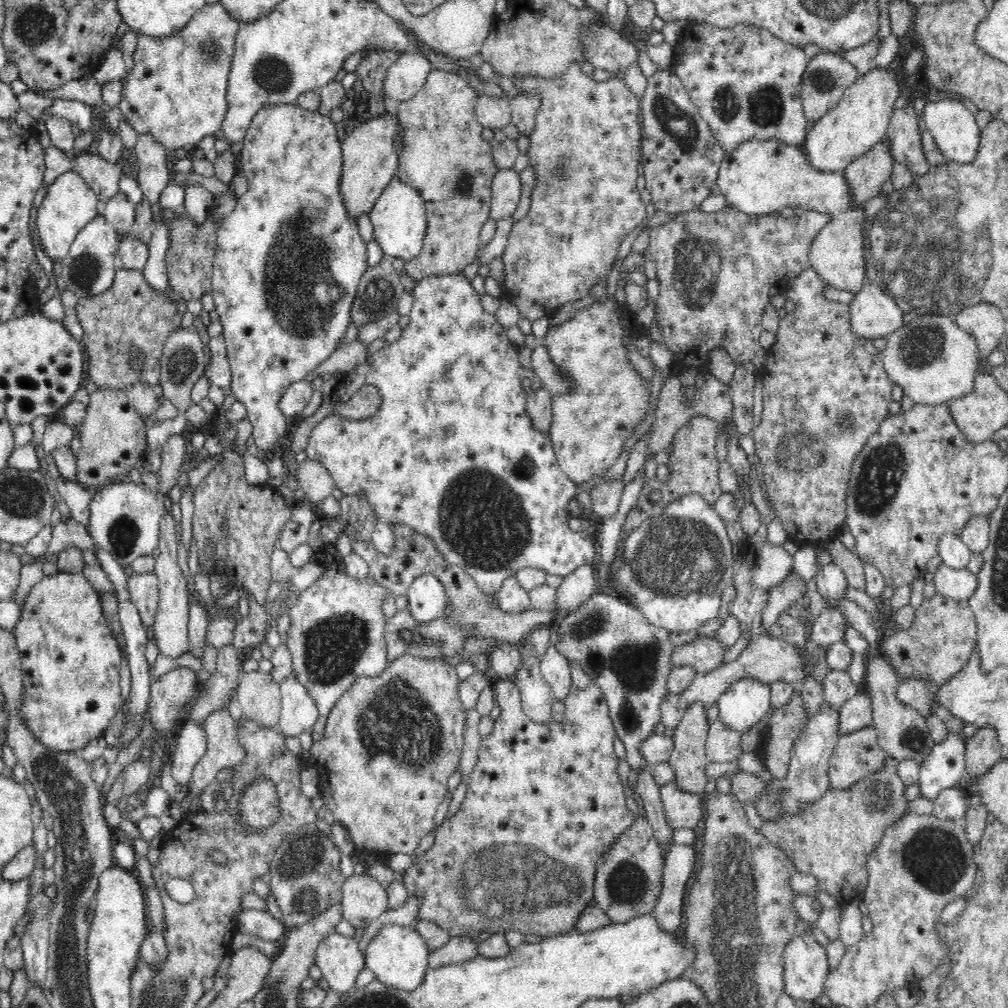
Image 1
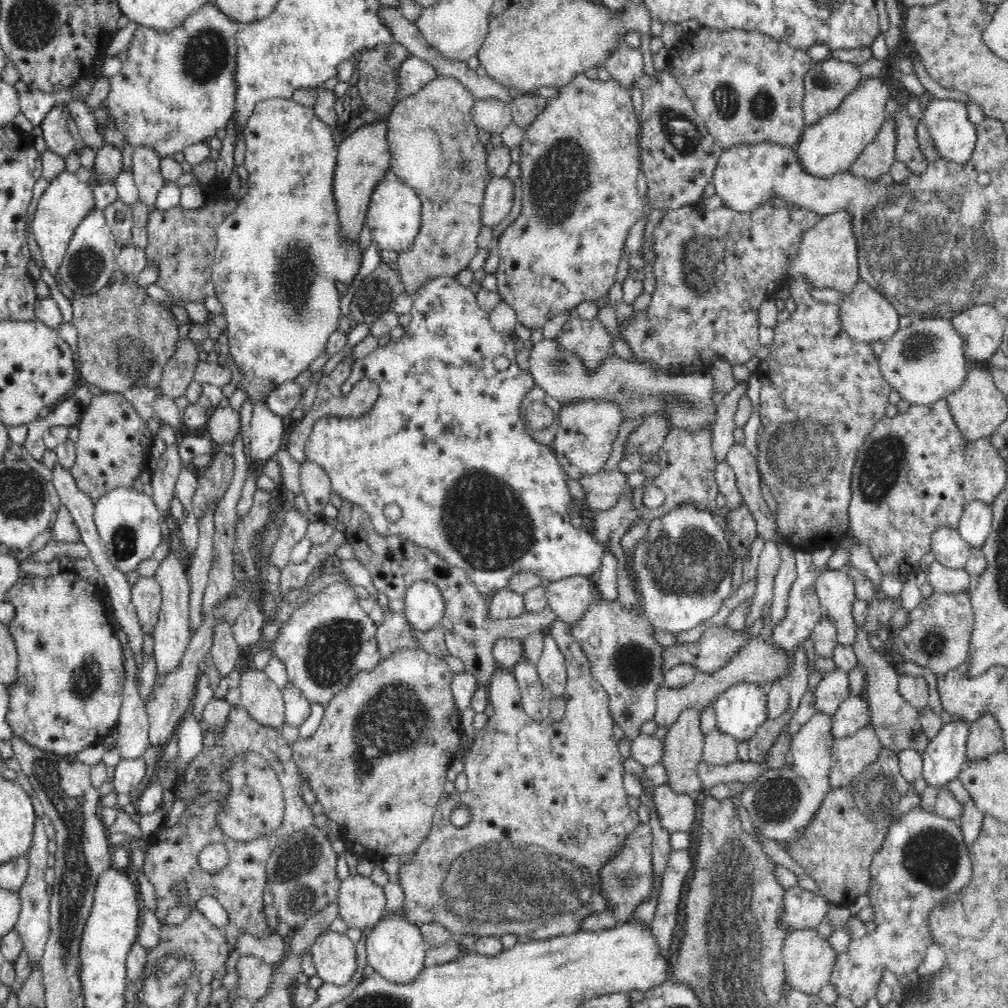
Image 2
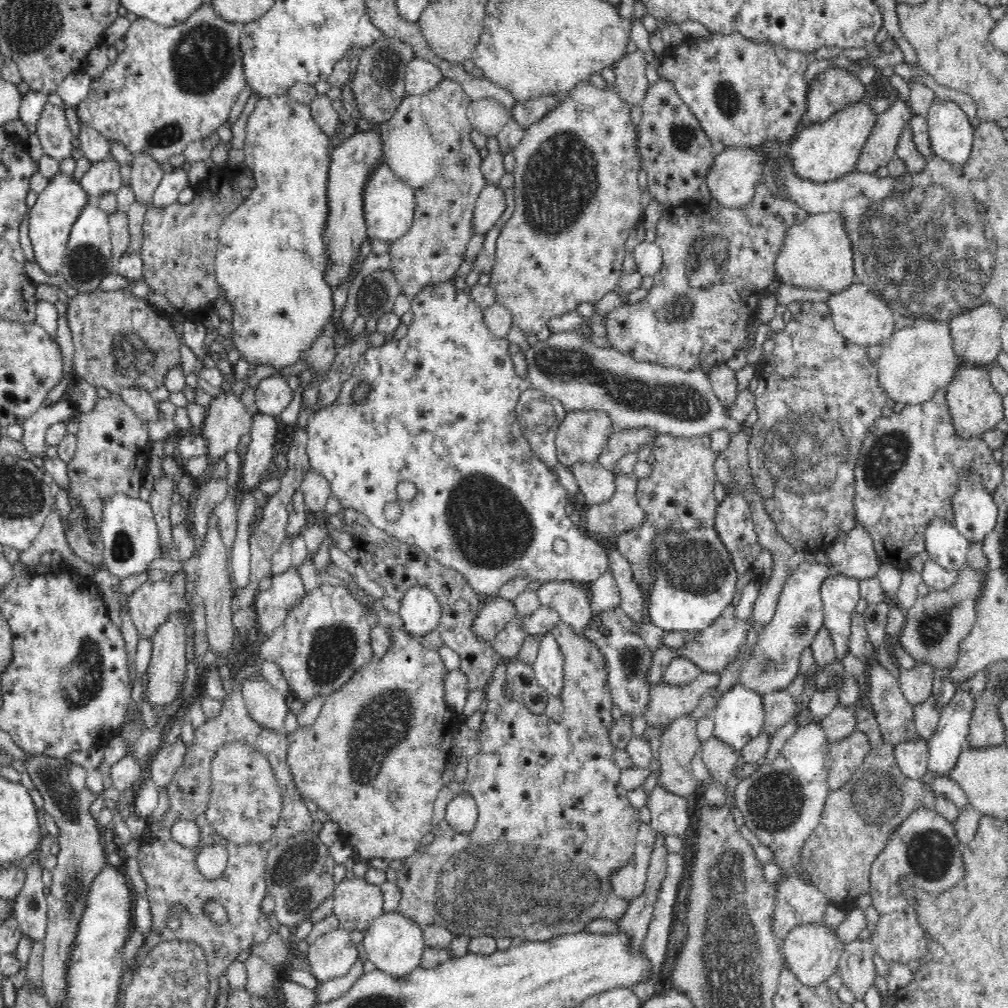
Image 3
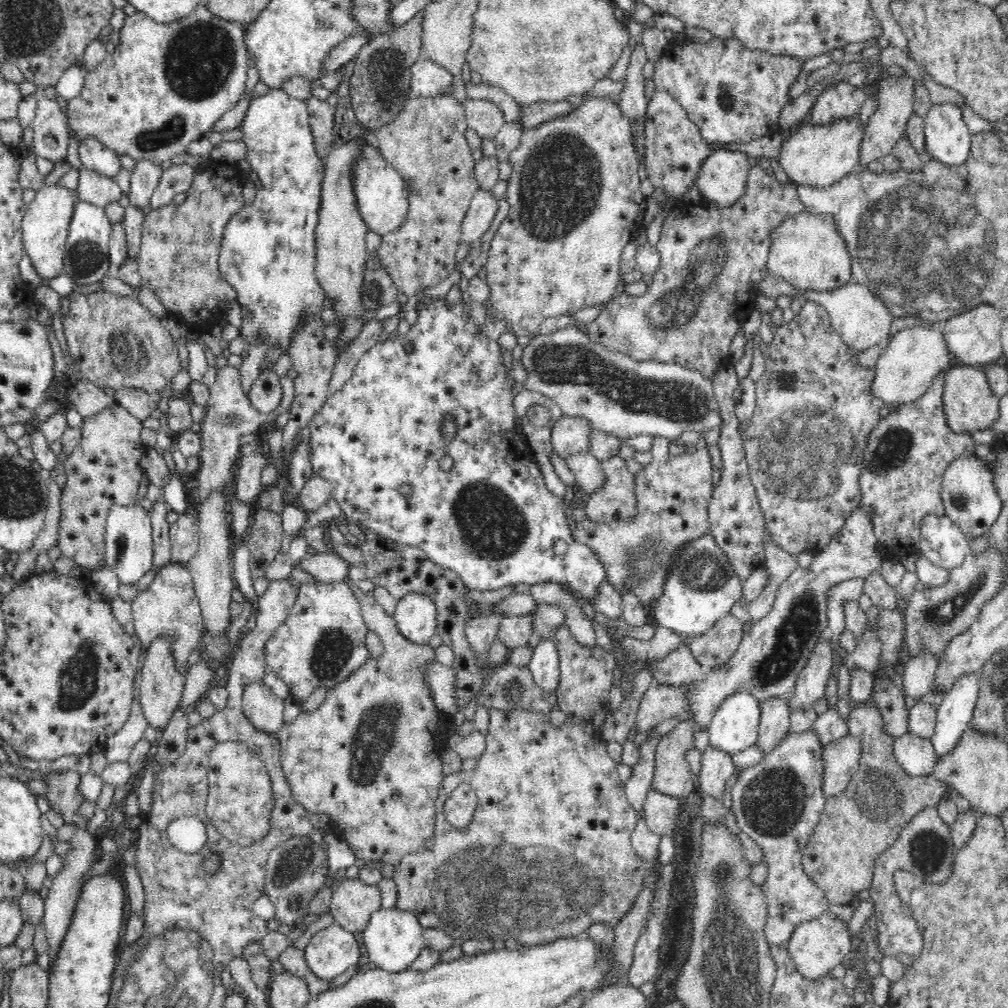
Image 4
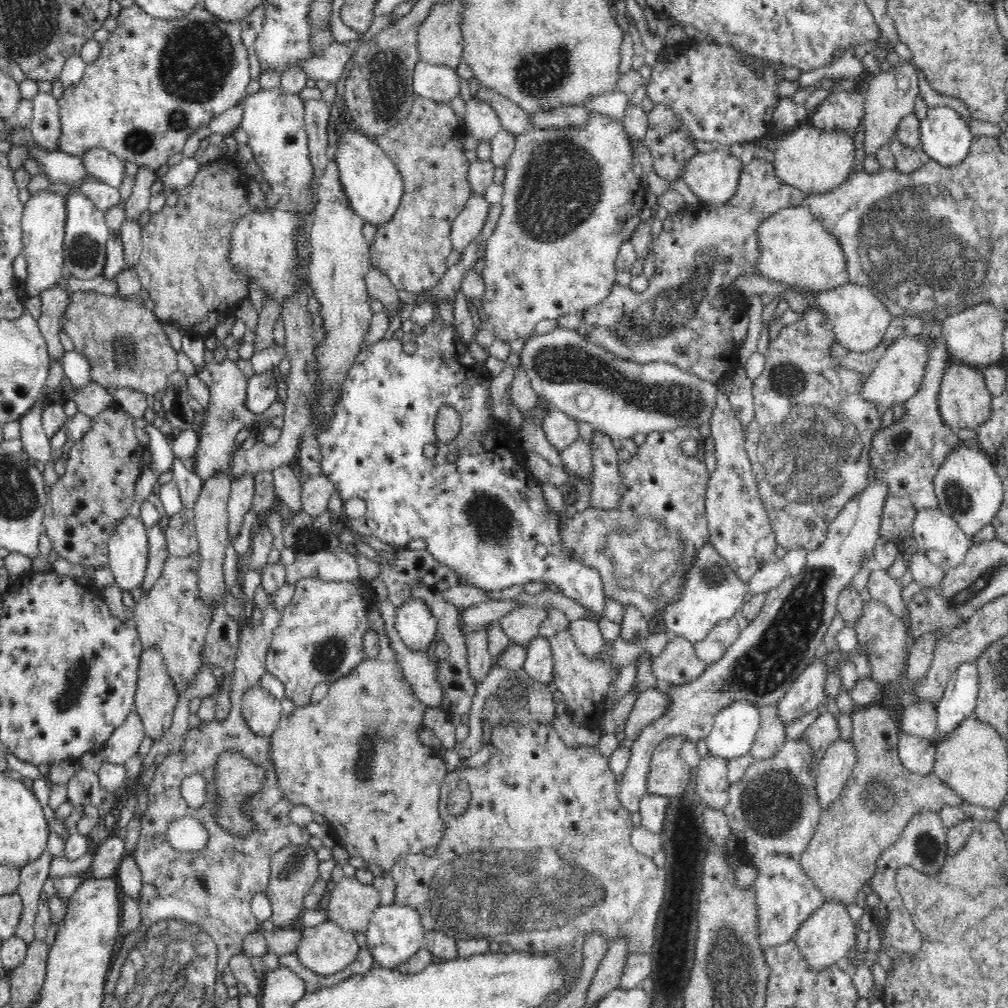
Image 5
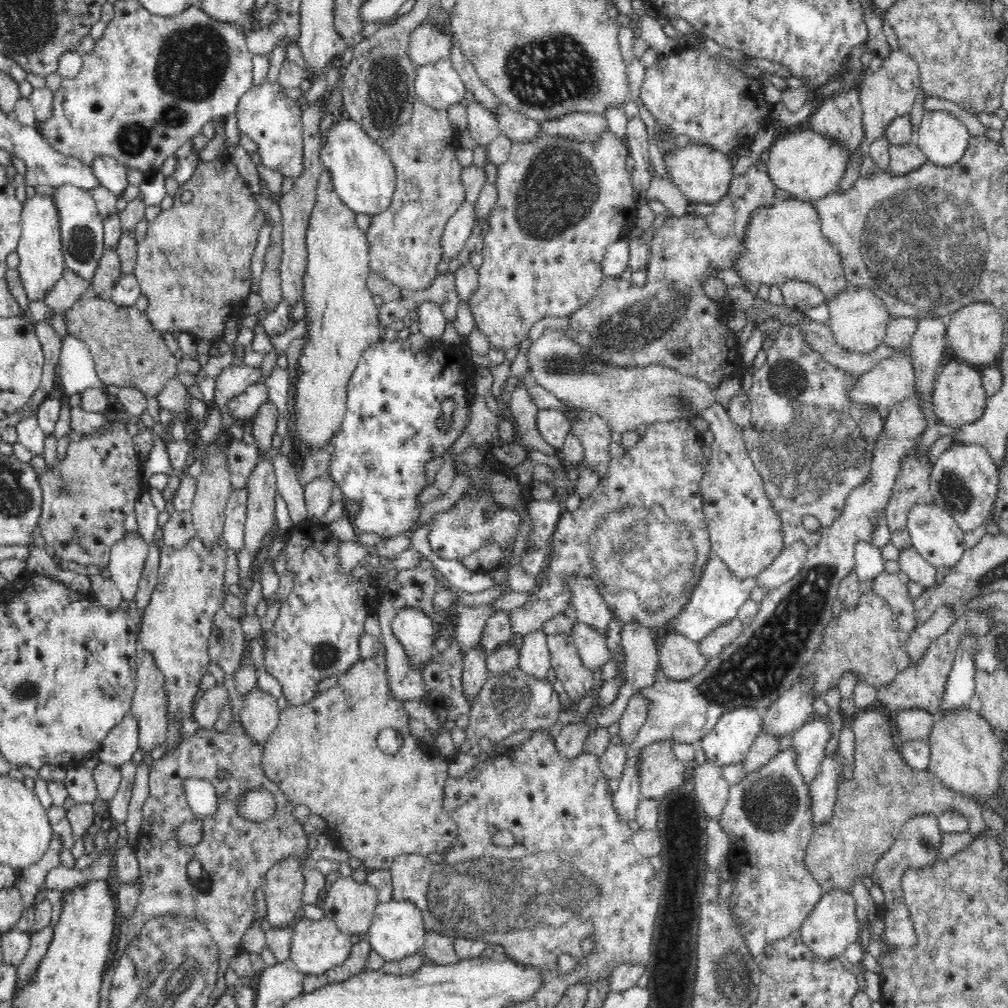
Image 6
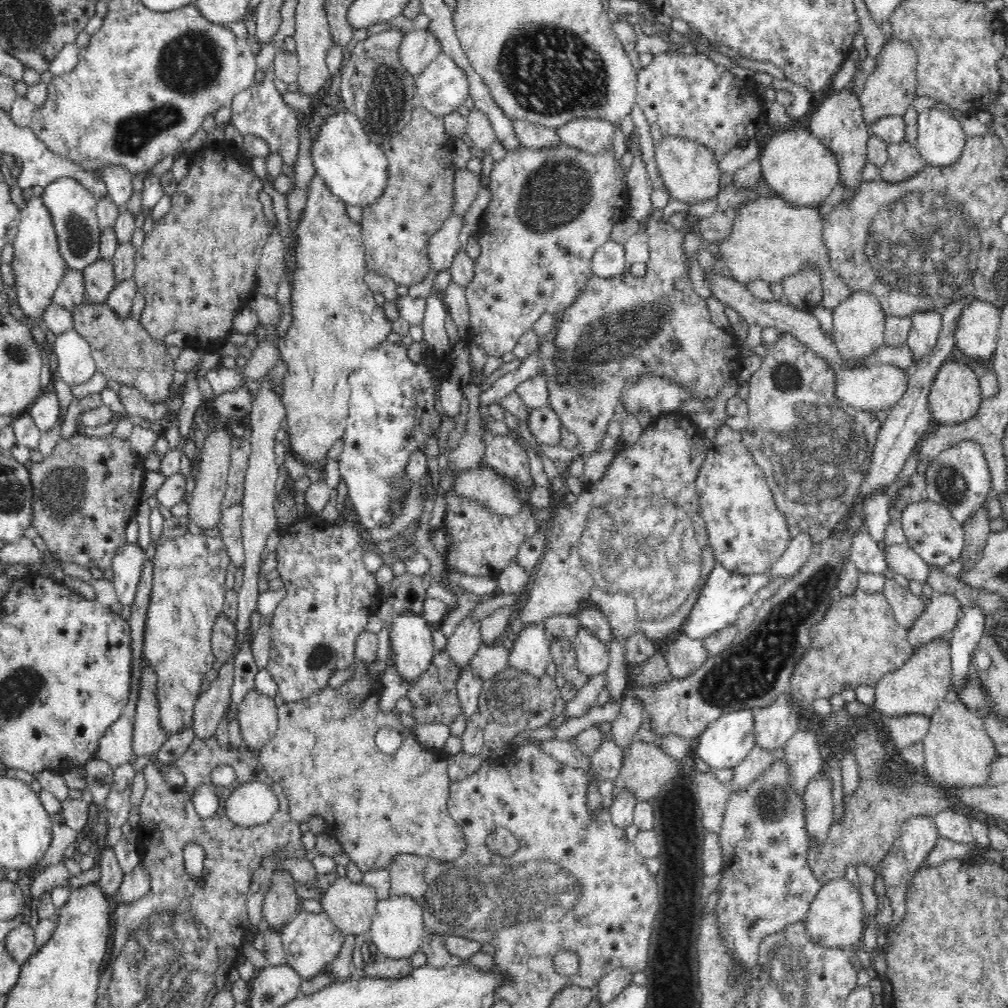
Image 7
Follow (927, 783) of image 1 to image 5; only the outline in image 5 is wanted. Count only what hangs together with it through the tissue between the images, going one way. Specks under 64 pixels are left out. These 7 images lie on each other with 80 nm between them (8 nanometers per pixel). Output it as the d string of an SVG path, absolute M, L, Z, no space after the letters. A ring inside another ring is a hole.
M962 662L950 676L944 696L937 702L937 736L947 735L975 712L979 672L974 662Z

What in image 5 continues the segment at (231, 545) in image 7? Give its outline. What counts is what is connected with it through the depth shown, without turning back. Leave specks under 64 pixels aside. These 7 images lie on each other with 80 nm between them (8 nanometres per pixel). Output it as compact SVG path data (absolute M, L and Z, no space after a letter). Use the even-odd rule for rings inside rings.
M255 474L243 476L238 480L233 479L227 504L230 540L240 533L242 520L246 512L251 509L254 494L256 494Z

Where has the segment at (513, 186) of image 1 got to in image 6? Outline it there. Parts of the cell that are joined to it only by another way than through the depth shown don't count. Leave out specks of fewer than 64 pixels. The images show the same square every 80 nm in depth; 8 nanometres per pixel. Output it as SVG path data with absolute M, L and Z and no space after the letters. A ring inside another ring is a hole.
M464 202L460 209L446 222L442 238L440 238L440 245L442 245L441 260L452 260L460 252L466 244L466 240L470 238L474 226L476 226L476 210L475 202Z

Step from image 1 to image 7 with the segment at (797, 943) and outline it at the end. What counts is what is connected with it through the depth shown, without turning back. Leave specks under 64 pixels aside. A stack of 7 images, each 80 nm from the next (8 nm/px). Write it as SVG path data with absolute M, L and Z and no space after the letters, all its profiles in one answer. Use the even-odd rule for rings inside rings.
M846 876L838 877L822 885L821 890L811 905L805 919L808 934L812 941L827 948L849 949L861 944L865 930L863 900L861 893L856 890Z

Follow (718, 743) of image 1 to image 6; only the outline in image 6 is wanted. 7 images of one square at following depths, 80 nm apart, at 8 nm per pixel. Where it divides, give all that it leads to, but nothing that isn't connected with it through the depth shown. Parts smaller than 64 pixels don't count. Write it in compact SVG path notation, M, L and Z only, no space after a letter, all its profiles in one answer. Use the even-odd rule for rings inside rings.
M706 760L694 769L693 778L693 791L706 818L719 822L730 790L728 781L722 775L722 767Z

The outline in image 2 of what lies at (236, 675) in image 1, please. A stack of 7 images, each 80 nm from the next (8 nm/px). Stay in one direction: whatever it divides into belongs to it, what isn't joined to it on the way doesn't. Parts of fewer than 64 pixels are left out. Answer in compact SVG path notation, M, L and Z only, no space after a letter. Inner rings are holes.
M220 620L212 630L212 648L209 654L220 672L220 679L236 668L236 660L240 654L240 646L233 637L233 632L225 620Z

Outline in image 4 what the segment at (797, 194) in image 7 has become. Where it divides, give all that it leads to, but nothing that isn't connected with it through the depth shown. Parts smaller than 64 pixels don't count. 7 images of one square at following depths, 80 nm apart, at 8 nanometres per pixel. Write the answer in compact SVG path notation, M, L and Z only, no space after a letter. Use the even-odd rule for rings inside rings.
M859 115L855 118L836 119L825 125L801 124L786 135L780 146L778 162L789 182L795 185L830 187L850 174L859 162L864 126Z

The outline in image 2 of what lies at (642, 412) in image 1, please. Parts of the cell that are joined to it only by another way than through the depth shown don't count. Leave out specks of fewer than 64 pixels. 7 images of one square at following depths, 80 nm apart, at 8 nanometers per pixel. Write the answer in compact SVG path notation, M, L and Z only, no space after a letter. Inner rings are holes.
M574 314L566 321L555 338L560 350L575 352L587 370L594 372L608 356L614 355L614 335L594 317L585 320ZM608 400L574 401L560 407L558 419L560 424L552 442L552 450L564 473L578 482L584 476L597 474L613 452L612 446L624 421L621 407Z

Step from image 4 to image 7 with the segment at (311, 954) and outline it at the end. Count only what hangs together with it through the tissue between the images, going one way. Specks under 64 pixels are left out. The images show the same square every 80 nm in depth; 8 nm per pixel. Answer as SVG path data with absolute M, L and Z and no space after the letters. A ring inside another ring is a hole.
M304 909L277 931L282 937L288 965L300 975L302 980L308 980L328 967L338 957L346 936L332 923L325 912L310 914Z

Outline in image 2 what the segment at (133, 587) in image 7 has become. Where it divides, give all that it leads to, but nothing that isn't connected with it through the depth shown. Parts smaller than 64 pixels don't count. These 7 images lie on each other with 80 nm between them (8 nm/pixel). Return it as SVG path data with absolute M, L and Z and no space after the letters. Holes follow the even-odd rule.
M124 487L108 491L95 502L93 517L108 560L124 574L136 570L142 560L152 559L154 551L163 540L160 511L149 491L142 493L140 490Z

